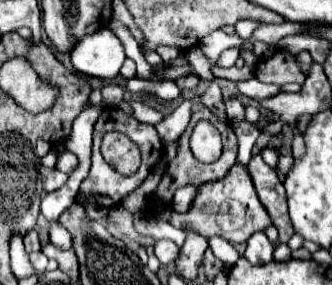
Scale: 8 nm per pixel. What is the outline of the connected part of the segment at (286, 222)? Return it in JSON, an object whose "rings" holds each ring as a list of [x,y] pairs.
{"rings":[[[253,156],[249,162],[249,174],[253,178],[253,184],[257,188],[259,200],[269,212],[275,228],[279,230],[279,242],[287,244],[289,238],[295,234],[291,226],[291,218],[287,214],[287,194],[283,188],[283,182],[279,180],[277,172],[263,162],[261,156]]]}

